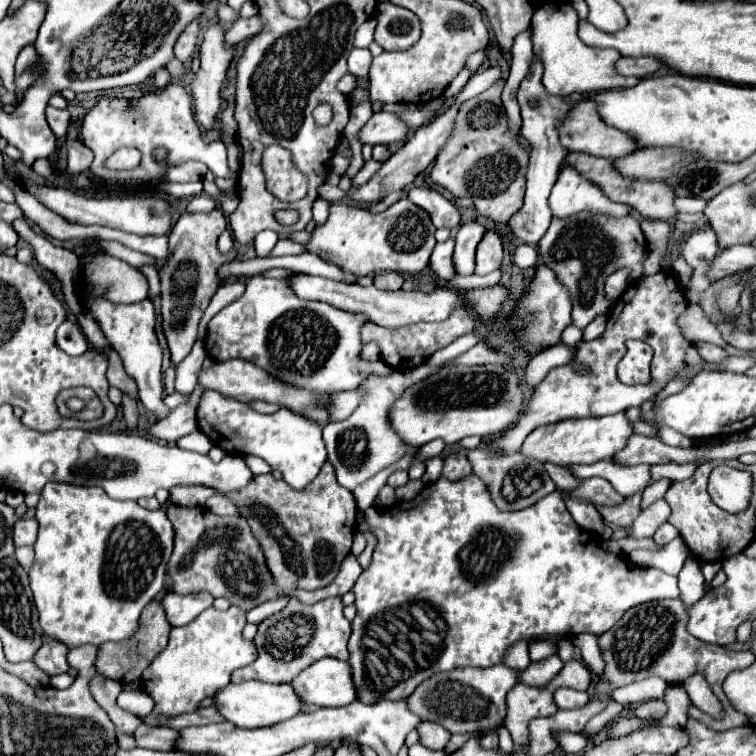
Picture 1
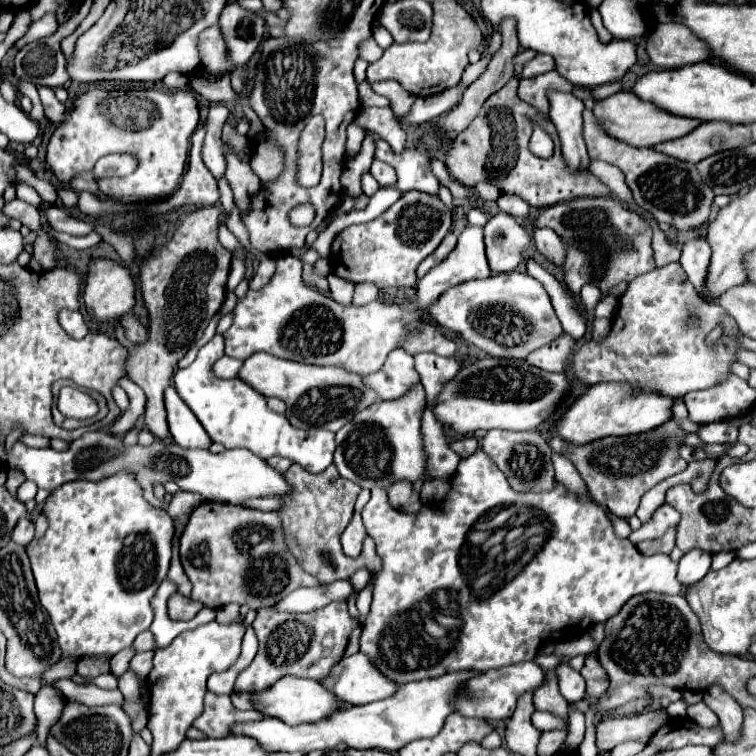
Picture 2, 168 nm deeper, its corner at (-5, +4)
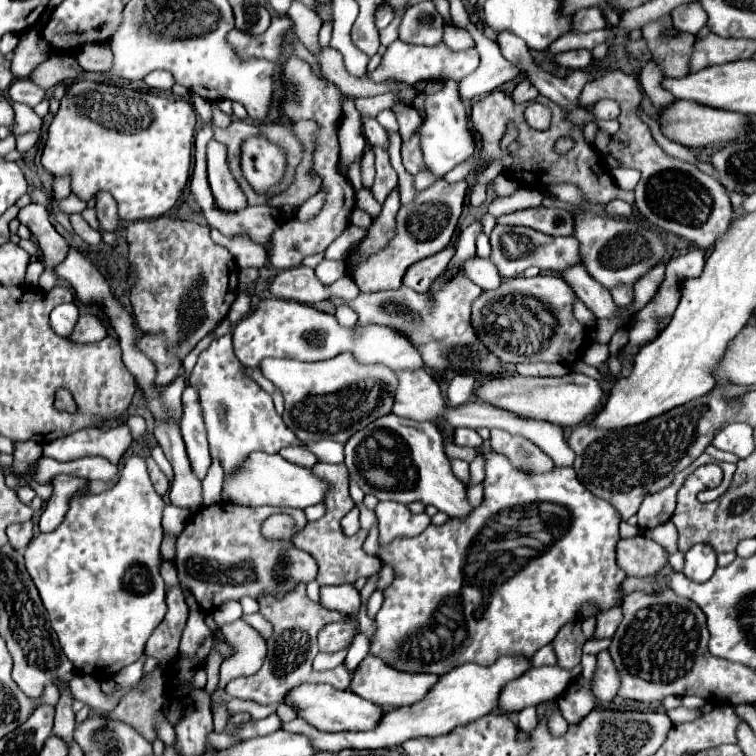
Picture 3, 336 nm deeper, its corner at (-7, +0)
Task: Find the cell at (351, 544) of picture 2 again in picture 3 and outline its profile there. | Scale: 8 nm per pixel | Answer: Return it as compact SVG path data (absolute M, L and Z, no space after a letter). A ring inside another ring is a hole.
M352 508L344 518L342 518L342 530L346 536L352 536L360 530L360 522L358 522L358 508Z

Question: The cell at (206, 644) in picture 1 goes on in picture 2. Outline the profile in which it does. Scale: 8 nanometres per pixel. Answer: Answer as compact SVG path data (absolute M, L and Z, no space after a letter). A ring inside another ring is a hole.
M248 606L240 607L240 616L236 622L220 624L216 620L202 624L194 630L182 632L174 638L168 648L156 650L154 668L148 674L148 730L154 736L152 754L166 754L176 750L176 746L186 738L186 730L202 714L202 702L206 694L206 682L214 672L230 670L240 658L240 644L244 636L244 616Z

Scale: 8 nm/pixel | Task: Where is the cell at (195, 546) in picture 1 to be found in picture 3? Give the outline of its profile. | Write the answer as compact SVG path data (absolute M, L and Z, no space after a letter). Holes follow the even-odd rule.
M214 504L192 516L176 542L176 570L180 588L192 592L204 612L214 612L228 600L240 600L242 596L256 598L260 592L282 592L296 584L308 584L318 574L316 560L290 542L270 542L262 538L260 526L270 514L290 514L298 528L306 526L304 510L280 510L274 506L236 506Z

